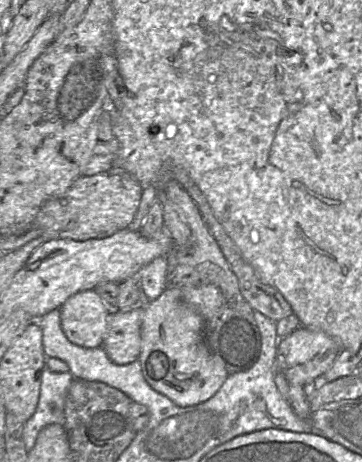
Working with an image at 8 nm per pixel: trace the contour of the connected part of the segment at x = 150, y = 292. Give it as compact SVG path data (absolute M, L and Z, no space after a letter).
M157 257L145 265L137 274L142 301L150 302L158 298L167 288L167 259Z

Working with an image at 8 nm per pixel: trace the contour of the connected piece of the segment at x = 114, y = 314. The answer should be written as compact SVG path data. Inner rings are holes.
M142 306L123 311L110 310L102 348L117 365L134 362L141 350Z

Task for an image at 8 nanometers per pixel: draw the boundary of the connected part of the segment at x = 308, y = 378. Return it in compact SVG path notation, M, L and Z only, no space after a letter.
M301 326L287 337L278 339L277 370L284 375L287 382L303 386L326 373L340 351L337 341L326 333Z

